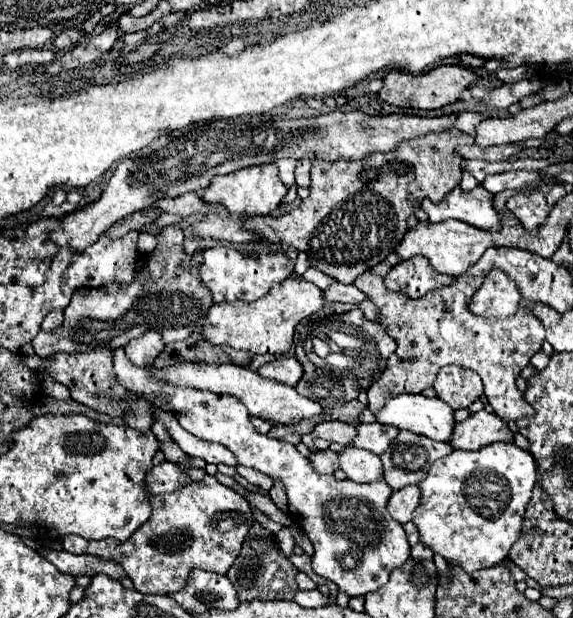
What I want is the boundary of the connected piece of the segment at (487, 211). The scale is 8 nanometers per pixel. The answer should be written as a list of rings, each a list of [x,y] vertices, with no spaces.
[[[477,185],[473,191],[463,191],[455,187],[441,203],[429,199],[421,201],[423,211],[429,215],[431,223],[441,223],[447,219],[459,219],[479,229],[499,229],[499,215],[493,209],[493,193]]]

